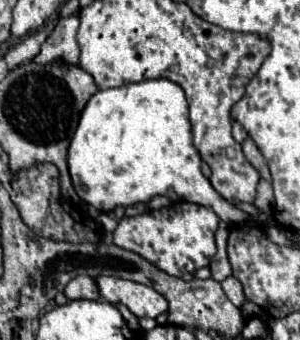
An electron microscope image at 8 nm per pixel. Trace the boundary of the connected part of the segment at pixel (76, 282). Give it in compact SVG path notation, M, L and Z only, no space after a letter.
M79 275L79 277L71 279L63 293L67 299L99 299L95 279L87 277L87 275Z

